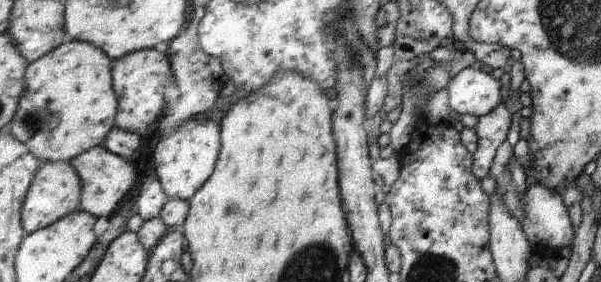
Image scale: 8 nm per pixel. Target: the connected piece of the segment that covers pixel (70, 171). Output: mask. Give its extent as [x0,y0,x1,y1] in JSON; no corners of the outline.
[22,162,83,235]

